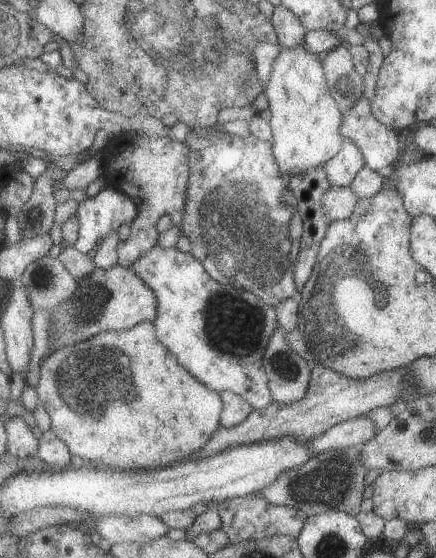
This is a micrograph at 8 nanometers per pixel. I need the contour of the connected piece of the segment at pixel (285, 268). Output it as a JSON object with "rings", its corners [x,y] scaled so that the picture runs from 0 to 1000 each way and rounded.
{"rings":[[[521,240],[511,251],[431,276],[431,332],[417,419],[443,439],[440,457],[463,468],[472,486],[509,511],[525,511],[585,527],[608,545],[631,550],[654,536],[683,536],[674,500],[695,400],[677,349],[665,342],[631,287],[624,256],[585,242]]]}

